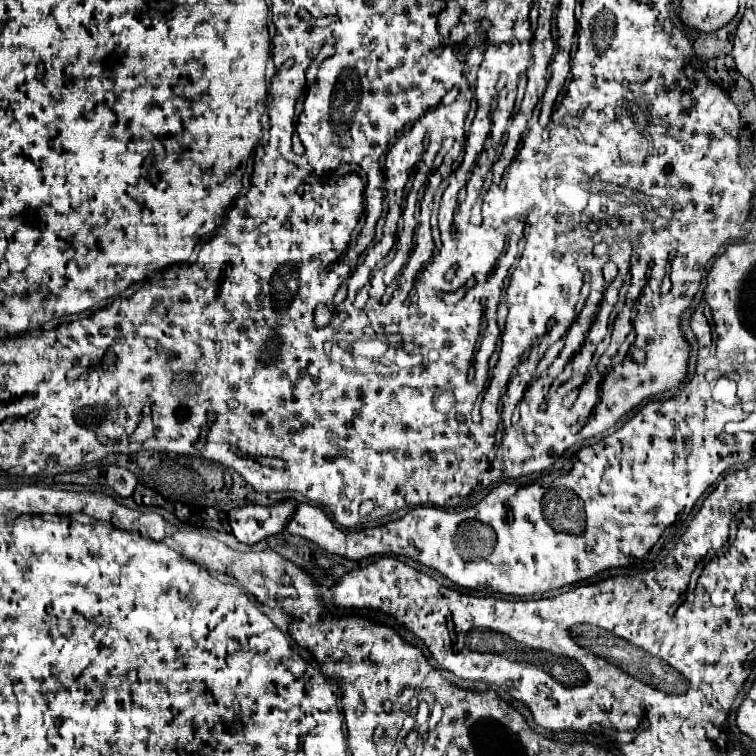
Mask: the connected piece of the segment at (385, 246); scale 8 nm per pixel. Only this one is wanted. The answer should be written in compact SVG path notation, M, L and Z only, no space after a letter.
M383 232L379 241L373 241L372 246L366 252L364 263L370 267L375 266L385 258L393 248L396 240L396 232Z

